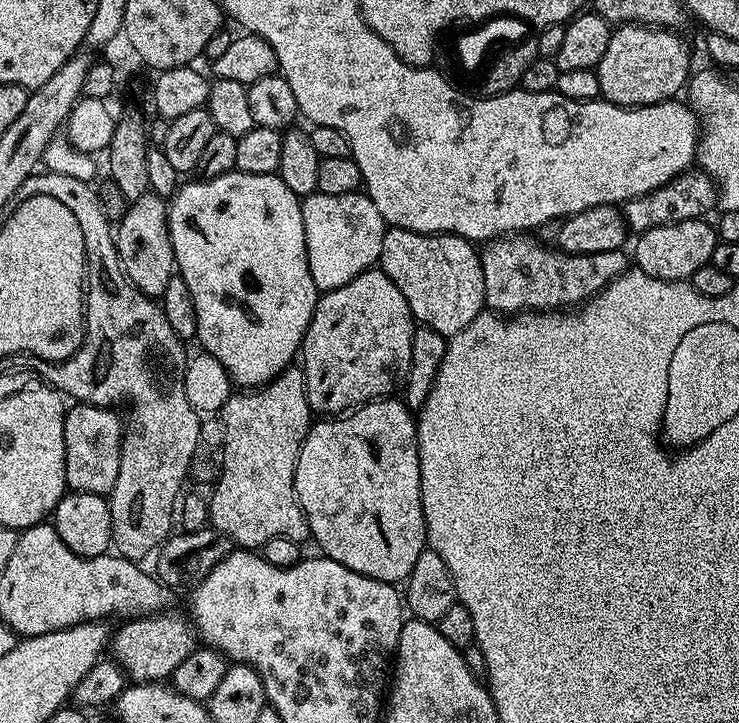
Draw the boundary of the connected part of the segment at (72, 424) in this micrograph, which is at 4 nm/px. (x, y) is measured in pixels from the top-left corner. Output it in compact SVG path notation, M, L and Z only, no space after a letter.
M73 403L64 413L64 453L66 454L66 485L71 491L98 494L107 497L114 482L118 482L118 466L122 458L125 421L120 421L119 411L98 404Z

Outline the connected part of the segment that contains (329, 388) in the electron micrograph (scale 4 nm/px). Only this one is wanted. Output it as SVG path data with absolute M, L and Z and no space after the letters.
M373 266L358 274L354 282L346 282L346 286L323 293L317 299L302 345L306 394L313 413L340 414L374 400L391 397L396 376L400 382L408 379L413 331L412 311L406 298L402 298L402 290L398 290L398 286L394 286L394 282L390 282L388 275L379 267Z

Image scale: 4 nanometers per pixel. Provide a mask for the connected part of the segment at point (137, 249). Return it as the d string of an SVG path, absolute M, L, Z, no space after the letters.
M149 194L131 201L127 207L128 209L125 210L124 217L121 218L120 224L118 220L114 228L120 265L124 267L128 281L130 281L143 296L153 298L163 297L166 286L172 281L176 266L174 250L170 242L170 230L168 229L168 204L166 203L165 197Z

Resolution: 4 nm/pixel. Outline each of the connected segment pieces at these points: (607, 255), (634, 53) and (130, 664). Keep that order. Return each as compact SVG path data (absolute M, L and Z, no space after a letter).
M509 234L497 238L487 245L488 249L480 252L482 278L484 279L484 298L489 309L500 314L520 314L525 310L564 310L567 304L583 305L596 293L618 279L630 267L630 256L624 250L610 250L602 254L574 256L571 252L562 252L555 247L543 248L528 234Z
M629 22L621 24L613 31L612 44L606 46L606 54L602 54L599 64L595 69L598 74L598 82L600 83L600 94L603 99L610 104L620 104L624 108L640 108L643 104L661 104L664 100L673 99L677 95L676 91L683 89L690 79L690 67L688 68L688 48L672 33L672 30L665 30L660 26L645 26L639 22Z
M169 610L159 614L137 616L129 619L120 629L115 629L110 640L110 652L117 663L120 663L127 675L136 682L164 682L171 677L172 671L183 662L197 647L198 636L193 625L188 624L180 616L175 616Z

